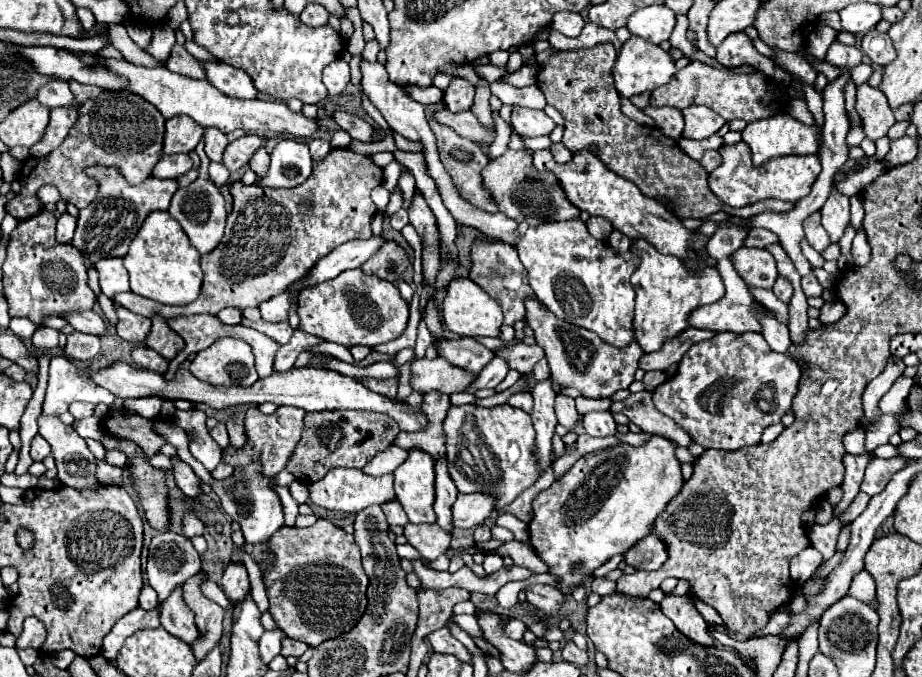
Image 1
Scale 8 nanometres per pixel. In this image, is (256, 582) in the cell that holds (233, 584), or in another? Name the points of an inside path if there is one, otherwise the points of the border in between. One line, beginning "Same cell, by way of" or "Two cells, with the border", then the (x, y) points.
Two cells, with the border (241, 561), (243, 562), (243, 564), (245, 564), (245, 567), (248, 571), (249, 581), (251, 585), (250, 592)

